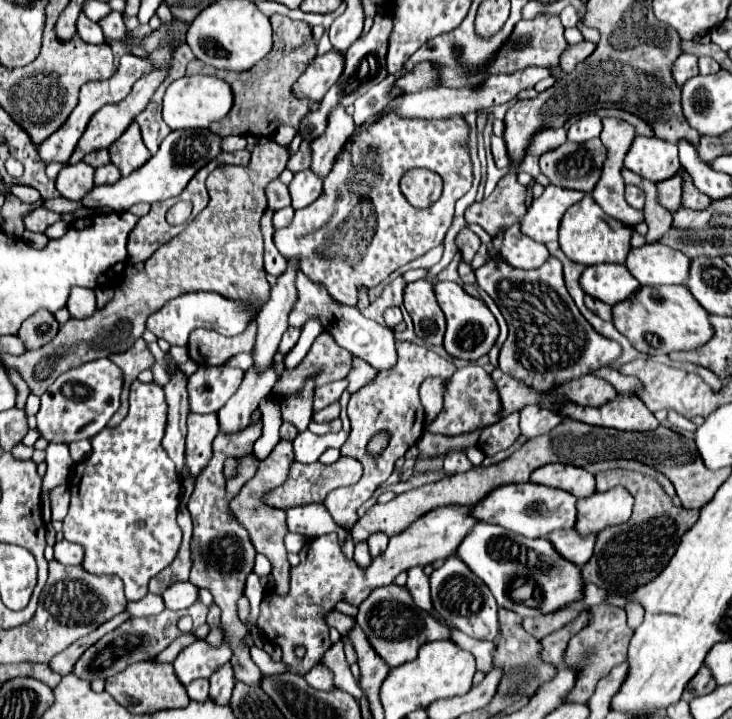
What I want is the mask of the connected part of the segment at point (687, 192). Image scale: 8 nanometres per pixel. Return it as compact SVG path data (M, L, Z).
M682 167L680 169L680 177L684 179L684 187L682 187L682 207L684 209L694 209L694 211L702 211L708 209L708 205L714 203L714 199L710 199L706 193L700 193L700 189L696 189L690 173Z

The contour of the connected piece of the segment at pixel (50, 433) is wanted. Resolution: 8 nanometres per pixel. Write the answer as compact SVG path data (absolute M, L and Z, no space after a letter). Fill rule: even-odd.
M110 359L90 361L86 365L74 367L60 375L52 387L42 395L42 405L36 415L38 429L48 443L64 443L90 439L100 433L110 417L120 407L120 391L122 391L122 369L116 367Z

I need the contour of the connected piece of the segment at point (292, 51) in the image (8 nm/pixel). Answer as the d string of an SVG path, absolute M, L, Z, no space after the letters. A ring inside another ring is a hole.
M272 15L270 23L274 25L274 49L270 51L266 59L256 63L250 71L244 71L244 73L220 71L210 65L204 65L200 59L194 59L188 65L186 75L190 75L190 71L200 71L202 75L216 75L232 87L234 105L222 121L210 125L212 133L222 135L222 137L228 137L228 135L270 137L282 125L290 125L298 129L300 119L310 111L310 103L304 99L292 97L290 87L304 73L308 63L316 57L316 43L312 39L312 29L308 23L292 21L284 15Z

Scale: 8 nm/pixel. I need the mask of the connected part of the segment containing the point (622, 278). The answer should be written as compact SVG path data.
M600 263L586 267L580 277L580 285L584 293L608 305L624 301L640 287L640 283L632 277L632 273L628 273L626 265L614 265L614 263Z

